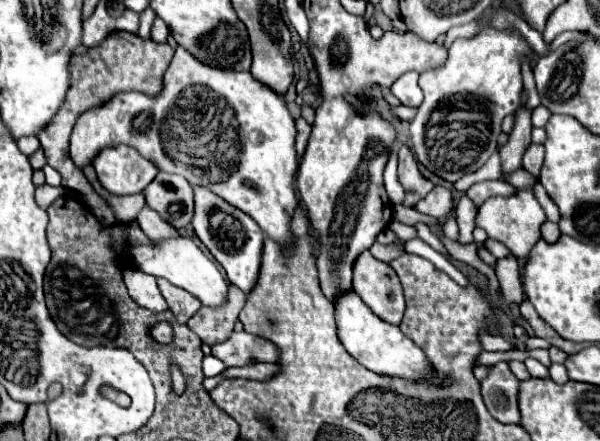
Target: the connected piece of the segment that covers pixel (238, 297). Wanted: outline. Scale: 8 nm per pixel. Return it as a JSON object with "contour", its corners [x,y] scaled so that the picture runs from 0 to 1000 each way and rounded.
{"contour":[[[390,646],[380,651],[380,692],[367,701],[333,696],[330,710],[313,728],[313,741],[347,782],[370,778],[390,746],[400,701],[407,696],[410,669]]]}

